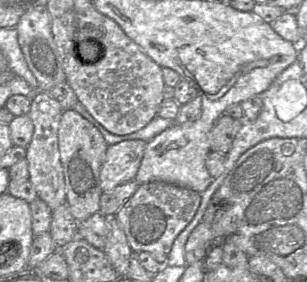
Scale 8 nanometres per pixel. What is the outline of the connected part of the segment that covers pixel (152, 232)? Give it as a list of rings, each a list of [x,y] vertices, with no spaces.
[[[150,182],[139,185],[112,218],[124,231],[134,254],[147,252],[164,266],[174,240],[194,218],[200,203],[201,193],[165,182]]]

